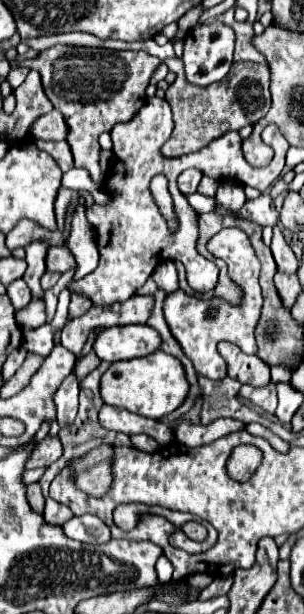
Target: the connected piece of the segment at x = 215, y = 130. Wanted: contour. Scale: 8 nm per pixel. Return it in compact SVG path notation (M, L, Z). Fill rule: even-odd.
M177 57L165 60L170 71L177 74L175 82L165 92L165 100L171 104L175 130L171 138L163 146L163 154L167 158L177 158L181 154L197 152L199 148L207 146L215 138L223 136L229 130L241 130L243 126L255 124L261 120L267 110L271 108L271 94L269 94L269 68L255 64L255 62L241 62L233 64L229 76L209 88L197 88L197 84L189 84L183 76L183 62Z

